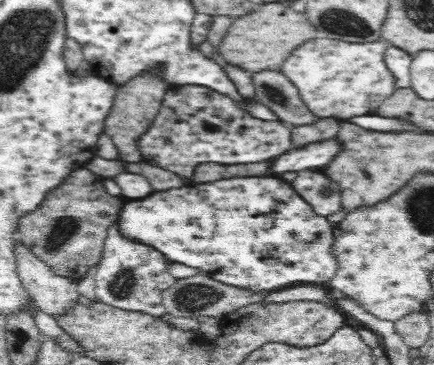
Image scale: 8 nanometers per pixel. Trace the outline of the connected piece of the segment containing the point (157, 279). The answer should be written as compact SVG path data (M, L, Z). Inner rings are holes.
M117 223L107 230L107 236L100 245L96 259L95 296L97 300L114 308L143 312L144 314L161 317L166 313L162 304L161 292L174 284L174 277L168 274L170 264L160 252L143 244L131 243L123 239L117 231Z

